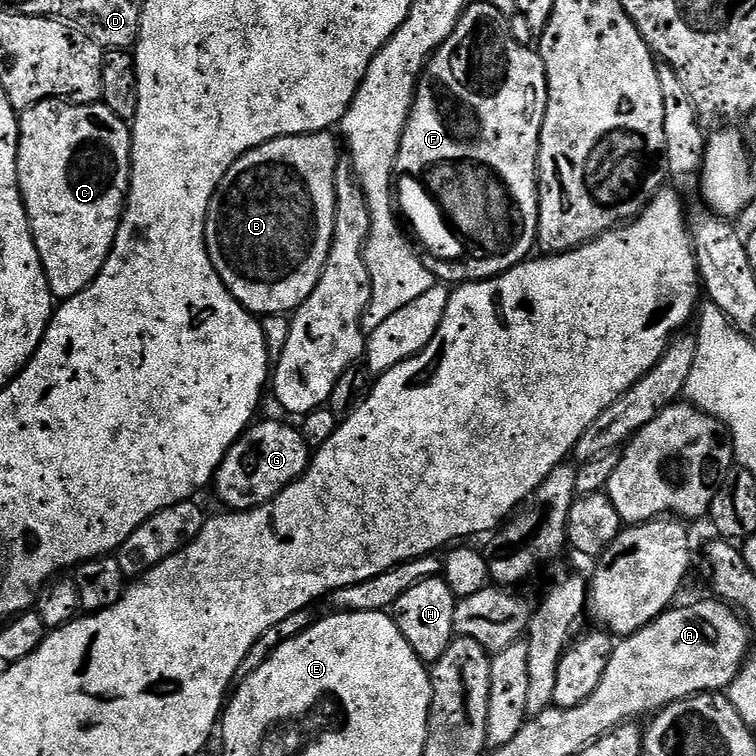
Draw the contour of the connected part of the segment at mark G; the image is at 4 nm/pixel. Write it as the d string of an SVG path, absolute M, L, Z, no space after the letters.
M262 420L253 423L240 435L218 466L214 489L225 509L247 512L249 508L262 506L308 469L310 449L299 427L292 425L291 428L280 420Z

